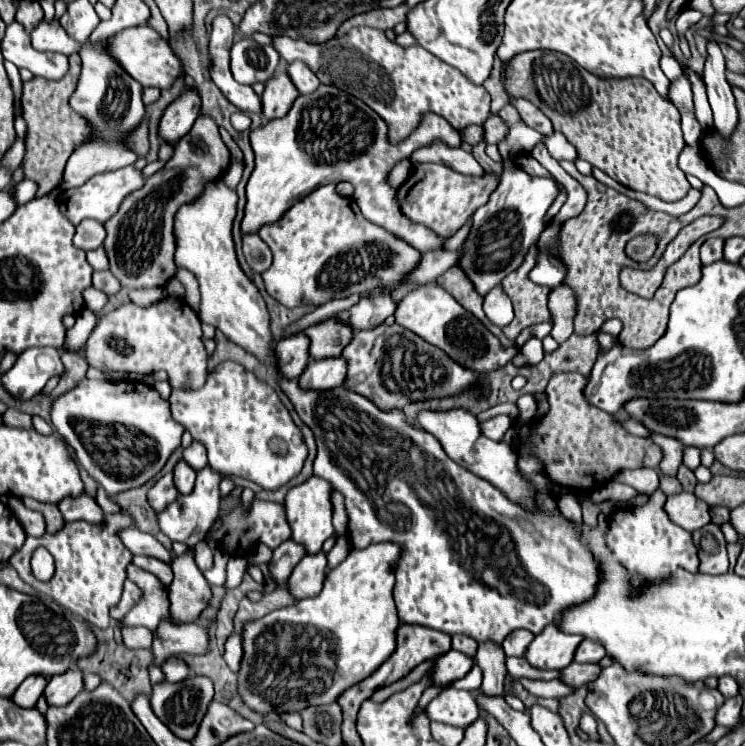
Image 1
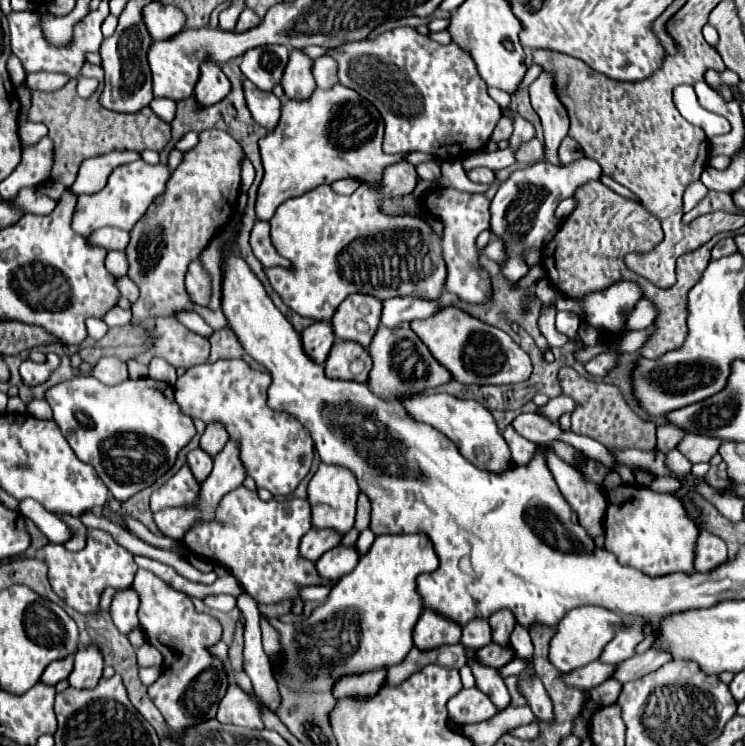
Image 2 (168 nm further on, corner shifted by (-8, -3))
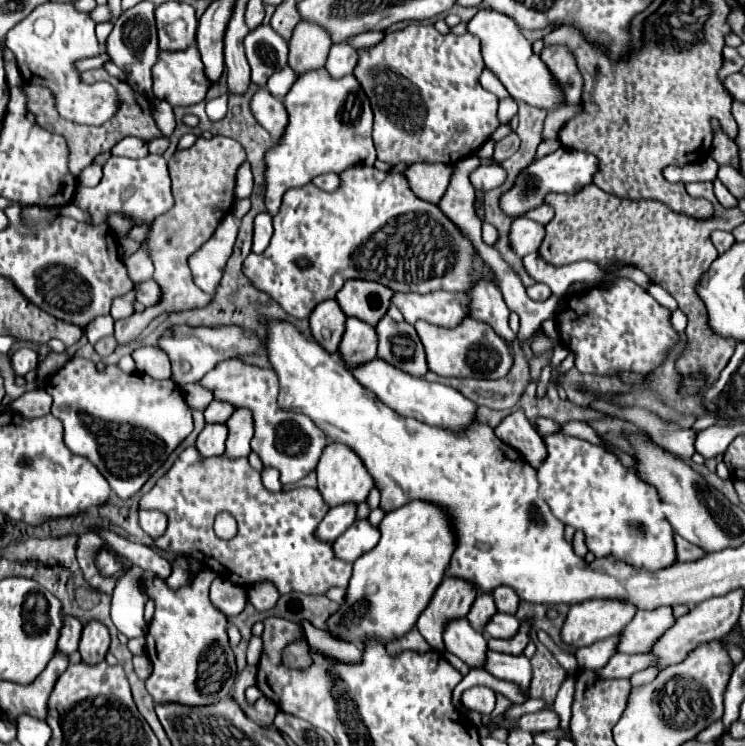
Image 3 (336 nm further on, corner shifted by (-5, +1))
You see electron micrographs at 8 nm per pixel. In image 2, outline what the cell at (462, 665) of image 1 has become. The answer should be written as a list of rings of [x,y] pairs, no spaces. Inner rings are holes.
[[[492,641],[486,647],[478,649],[476,655],[480,655],[480,661],[488,663],[488,667],[500,669],[500,667],[504,667],[506,663],[510,663],[514,659],[514,649],[512,647],[504,647],[504,645],[496,645]]]

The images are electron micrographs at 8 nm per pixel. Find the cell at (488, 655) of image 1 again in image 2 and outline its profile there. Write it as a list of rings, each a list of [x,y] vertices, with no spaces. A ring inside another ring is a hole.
[[[500,609],[500,611],[492,613],[488,621],[492,627],[492,639],[496,639],[496,643],[508,643],[508,635],[510,635],[512,627],[516,625],[516,617],[512,615],[512,611]]]

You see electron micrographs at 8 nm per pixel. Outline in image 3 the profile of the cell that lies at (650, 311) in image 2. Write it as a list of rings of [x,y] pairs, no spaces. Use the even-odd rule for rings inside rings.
[[[651,285],[647,291],[649,291],[649,295],[651,295],[657,303],[661,303],[663,307],[667,307],[669,311],[675,311],[675,309],[677,309],[677,301],[675,301],[665,289],[661,289],[659,285]]]

